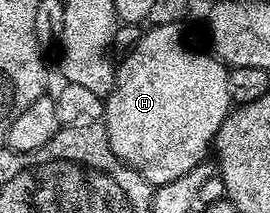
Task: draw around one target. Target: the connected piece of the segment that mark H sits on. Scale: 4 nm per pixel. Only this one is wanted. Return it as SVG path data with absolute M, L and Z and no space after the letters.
M168 24L161 27L153 26L148 29L148 32L141 34L135 45L133 45L131 51L123 56L119 60L116 67L116 80L112 86L112 91L106 96L106 102L108 103L104 107L104 119L102 118L102 126L104 132L108 134L108 140L110 141L110 149L114 149L116 156L122 160L122 162L128 166L134 168L136 172L142 176L147 183L153 185L159 185L161 183L169 183L170 181L178 181L178 177L182 177L182 173L190 173L190 169L194 169L198 164L205 162L207 153L209 154L210 148L213 146L218 129L222 125L222 121L229 113L230 104L232 98L228 92L228 73L229 68L225 67L215 55L204 51L192 51L190 44L184 40L181 24Z

